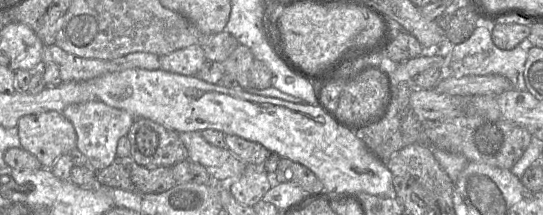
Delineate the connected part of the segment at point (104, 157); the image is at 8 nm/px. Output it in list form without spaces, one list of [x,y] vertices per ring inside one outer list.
[[[99,100],[69,105],[62,114],[72,123],[77,135],[77,148],[87,157],[94,171],[103,170],[111,165],[117,157],[118,140],[127,136],[134,122],[134,117],[128,112],[106,105]]]

